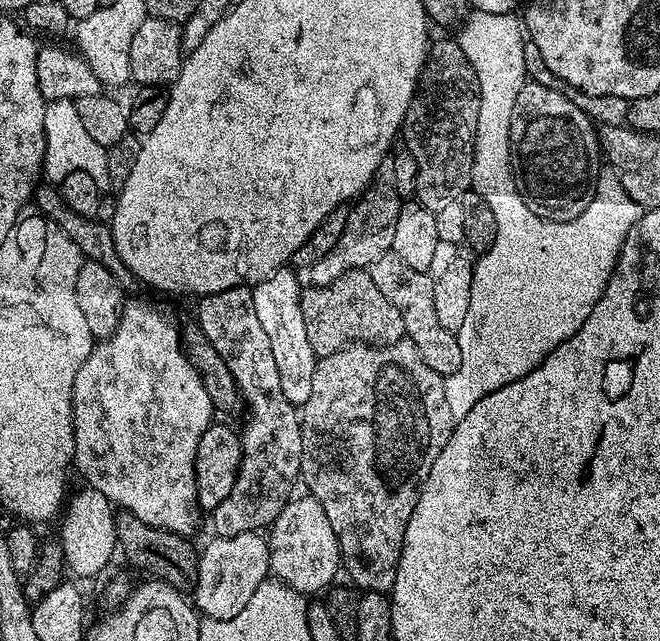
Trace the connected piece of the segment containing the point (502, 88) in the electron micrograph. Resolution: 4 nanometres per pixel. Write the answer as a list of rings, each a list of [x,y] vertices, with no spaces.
[[[473,11],[463,21],[460,30],[459,46],[470,66],[474,66],[480,87],[471,191],[482,202],[486,202],[486,206],[490,206],[496,223],[496,237],[494,246],[490,246],[490,250],[475,261],[470,286],[470,310],[466,310],[466,322],[462,322],[458,333],[462,366],[458,366],[456,373],[444,382],[446,406],[450,406],[453,421],[466,418],[474,402],[486,398],[486,394],[502,390],[502,386],[510,386],[510,382],[530,374],[530,370],[538,367],[558,345],[569,340],[580,329],[582,322],[590,318],[590,310],[594,310],[598,298],[602,298],[602,290],[606,290],[610,282],[612,272],[616,269],[616,260],[626,242],[626,234],[630,234],[642,215],[640,204],[634,202],[626,190],[622,190],[619,178],[608,166],[601,167],[596,178],[594,198],[590,206],[578,214],[578,218],[554,222],[538,218],[532,213],[516,189],[510,150],[510,114],[514,114],[514,98],[518,98],[518,90],[522,90],[528,76],[524,61],[526,36],[521,21],[510,12],[490,14]]]

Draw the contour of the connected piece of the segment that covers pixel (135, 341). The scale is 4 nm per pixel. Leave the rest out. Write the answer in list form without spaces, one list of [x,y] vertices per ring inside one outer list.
[[[131,300],[125,303],[120,310],[120,321],[116,332],[110,334],[105,340],[99,341],[93,347],[92,352],[82,362],[78,370],[78,378],[74,378],[74,390],[72,391],[72,425],[74,426],[74,468],[84,475],[83,483],[87,487],[98,490],[117,509],[134,514],[142,522],[146,522],[155,528],[161,528],[167,532],[173,532],[185,538],[191,537],[196,523],[200,520],[202,509],[196,501],[196,471],[194,462],[198,454],[198,441],[202,434],[214,423],[214,409],[212,399],[202,382],[195,366],[188,361],[188,355],[184,352],[182,332],[176,324],[160,308],[155,308],[148,300]]]

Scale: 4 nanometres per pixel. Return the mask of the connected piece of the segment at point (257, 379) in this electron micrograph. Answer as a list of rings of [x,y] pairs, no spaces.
[[[245,286],[215,292],[203,297],[197,304],[200,305],[196,308],[195,323],[199,324],[202,334],[208,339],[212,349],[220,355],[222,362],[226,362],[234,382],[240,388],[243,407],[248,407],[249,412],[244,432],[242,428],[239,433],[244,457],[240,463],[238,478],[234,482],[234,490],[230,490],[230,498],[226,498],[226,502],[222,502],[210,512],[213,533],[216,536],[233,536],[260,532],[275,522],[293,495],[292,483],[297,483],[302,462],[301,417],[298,415],[297,405],[291,404],[286,394],[282,394],[282,382],[278,382],[278,366],[274,366],[274,354],[270,354],[270,338],[262,330],[258,314],[254,314],[252,288]]]

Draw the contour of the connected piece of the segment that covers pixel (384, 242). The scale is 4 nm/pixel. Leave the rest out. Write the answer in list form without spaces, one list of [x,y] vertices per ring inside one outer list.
[[[376,182],[365,188],[355,203],[347,209],[348,217],[344,220],[344,228],[339,229],[338,242],[324,257],[312,264],[311,283],[316,286],[329,284],[334,282],[334,278],[350,270],[367,269],[378,258],[389,255],[394,242],[394,222],[398,222],[401,203],[402,197],[391,182]]]

